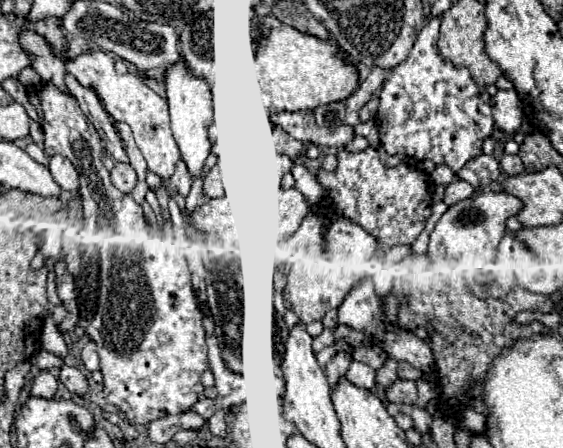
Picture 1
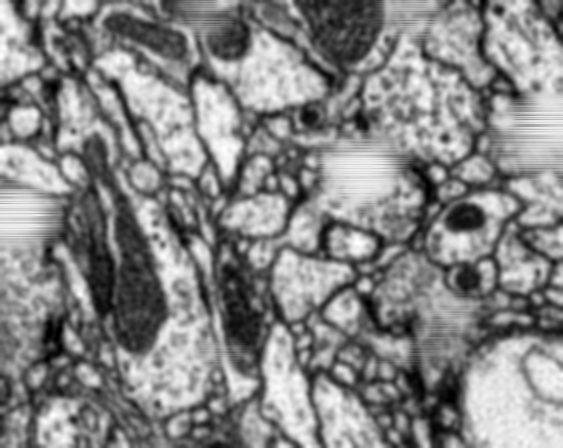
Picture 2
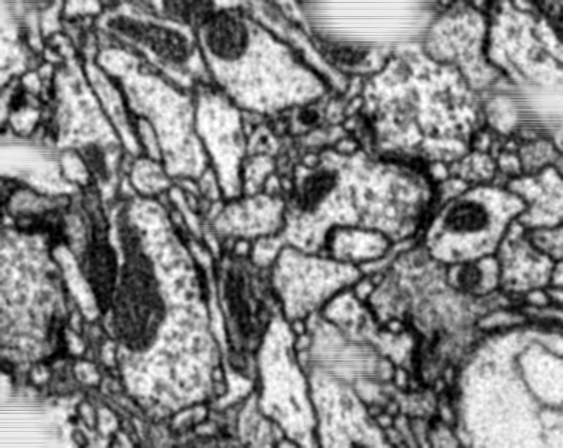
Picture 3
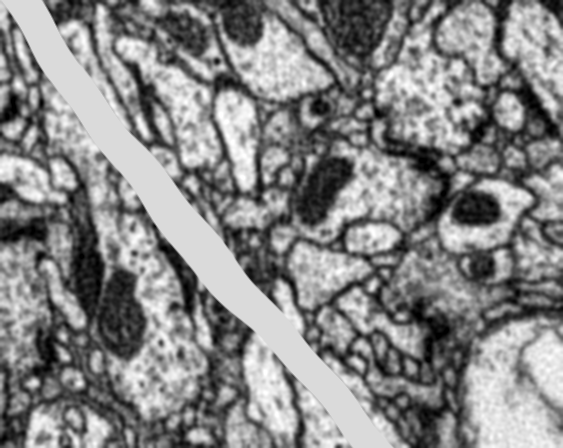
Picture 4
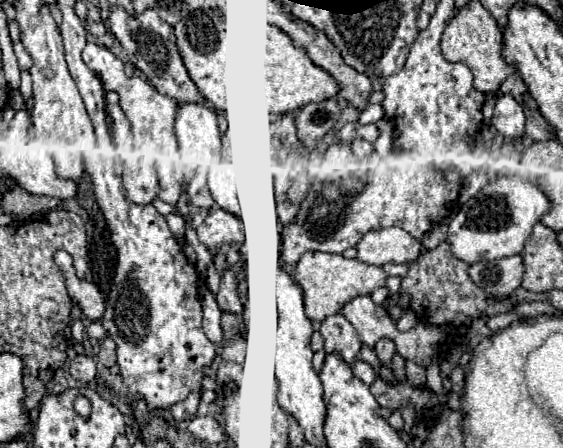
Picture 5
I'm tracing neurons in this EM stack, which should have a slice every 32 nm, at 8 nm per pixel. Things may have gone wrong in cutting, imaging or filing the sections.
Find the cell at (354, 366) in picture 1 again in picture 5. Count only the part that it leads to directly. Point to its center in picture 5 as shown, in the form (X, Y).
(363, 370)

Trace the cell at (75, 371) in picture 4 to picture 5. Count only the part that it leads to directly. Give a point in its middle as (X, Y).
(83, 369)

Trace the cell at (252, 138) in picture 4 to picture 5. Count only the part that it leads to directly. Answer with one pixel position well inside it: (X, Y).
(198, 128)

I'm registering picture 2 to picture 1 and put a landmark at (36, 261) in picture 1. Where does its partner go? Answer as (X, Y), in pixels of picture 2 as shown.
(46, 260)

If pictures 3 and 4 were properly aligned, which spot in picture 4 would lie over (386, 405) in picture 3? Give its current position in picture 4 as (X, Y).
(397, 397)

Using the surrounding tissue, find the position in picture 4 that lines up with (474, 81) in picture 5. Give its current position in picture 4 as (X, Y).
(474, 76)

